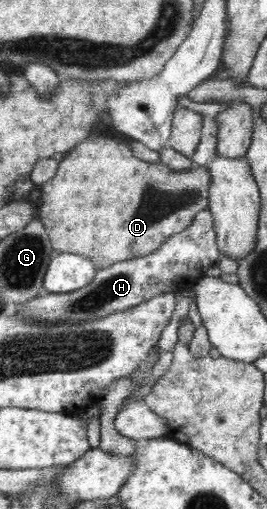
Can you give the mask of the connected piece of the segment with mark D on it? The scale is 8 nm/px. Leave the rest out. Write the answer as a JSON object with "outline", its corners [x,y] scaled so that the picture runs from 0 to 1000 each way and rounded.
{"outline":[[[341,263],[240,303],[206,346],[157,361],[139,426],[157,434],[206,497],[311,501],[371,530],[558,499],[610,481],[625,468],[685,458],[745,415],[779,411],[787,363],[790,342],[775,326],[640,336],[603,318],[551,320],[513,310],[468,279]]]}

